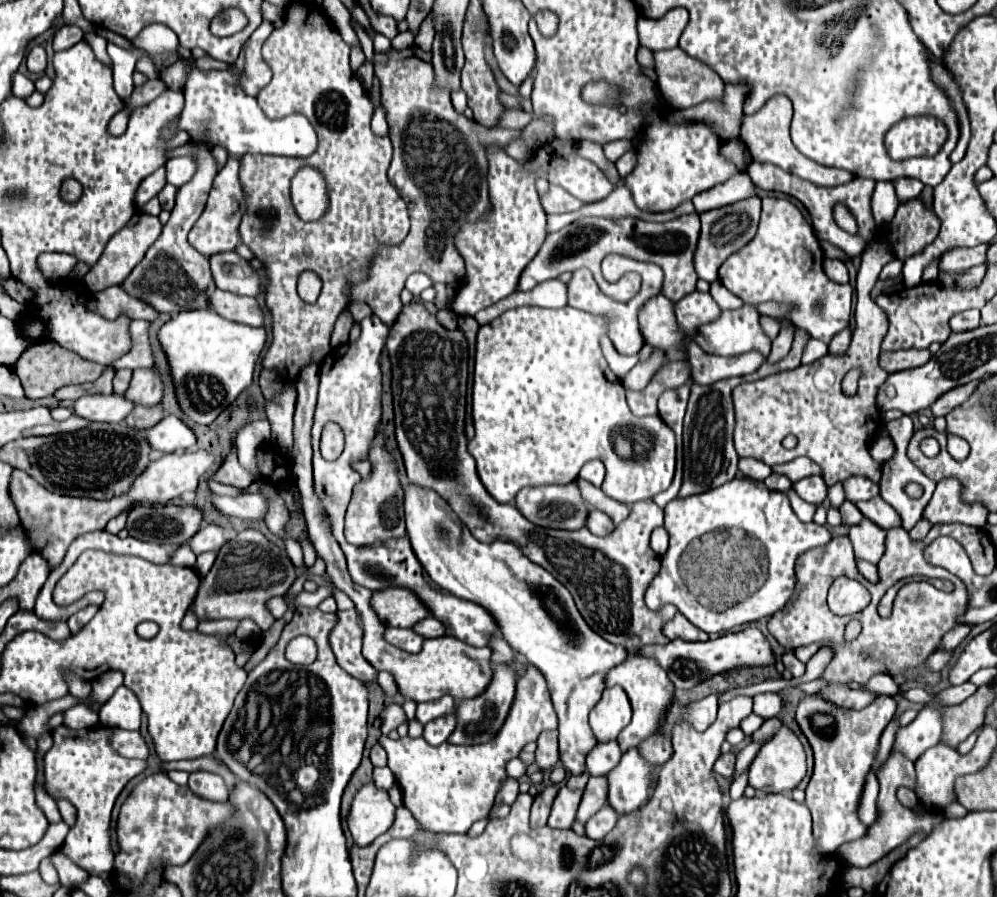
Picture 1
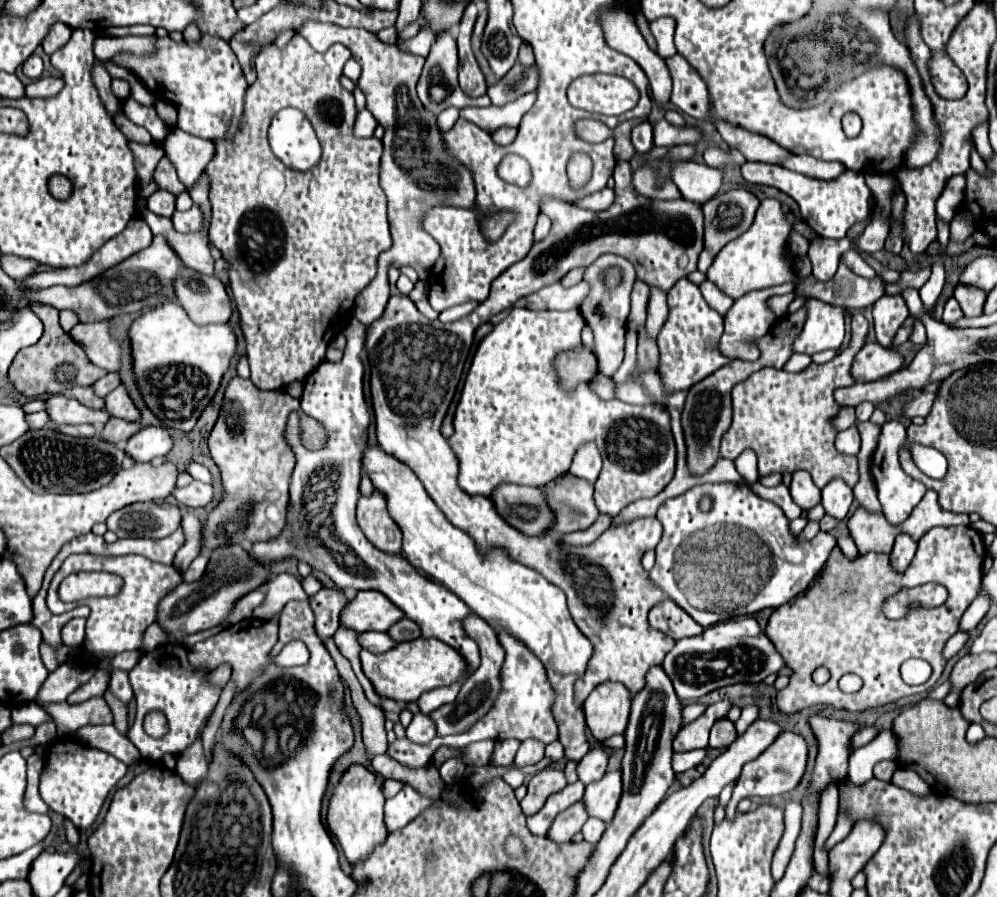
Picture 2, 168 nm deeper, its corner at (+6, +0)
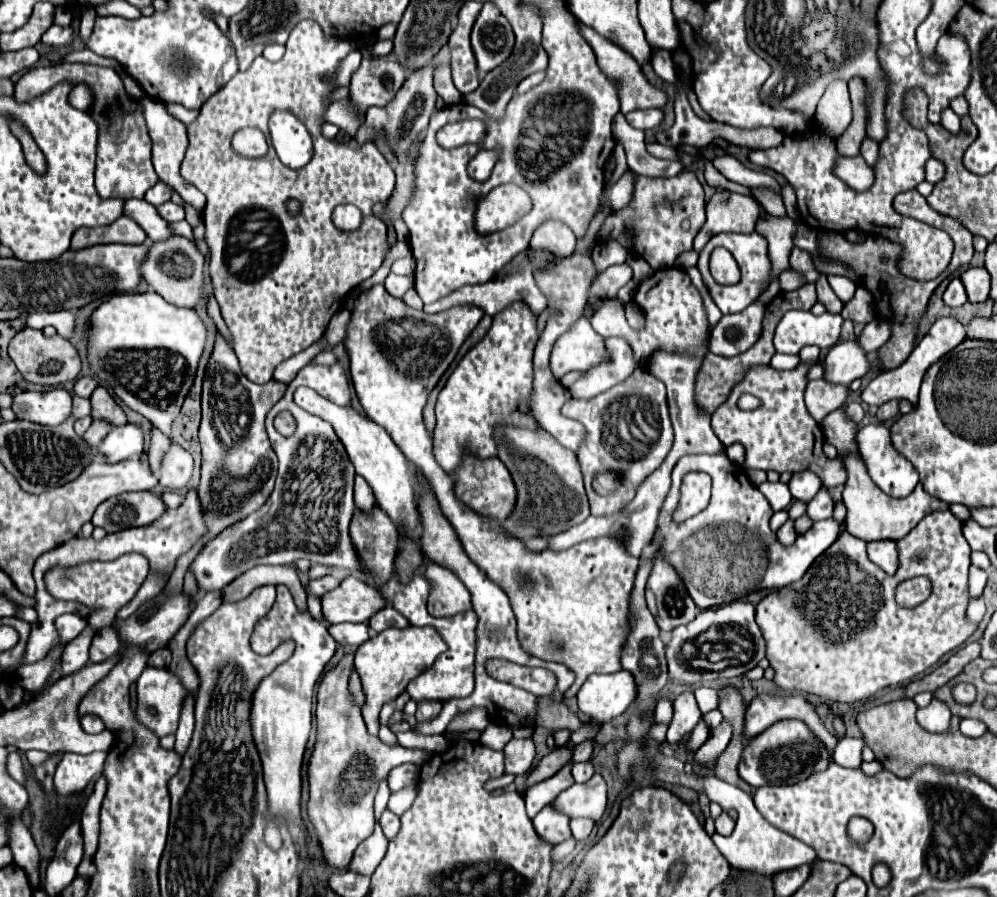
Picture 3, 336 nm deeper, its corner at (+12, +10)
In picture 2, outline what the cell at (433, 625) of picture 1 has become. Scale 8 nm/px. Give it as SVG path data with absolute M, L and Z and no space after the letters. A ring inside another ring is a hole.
M402 618L400 622L396 622L396 624L388 630L388 634L390 634L396 642L414 640L414 638L422 636L422 634L420 634L420 626L416 626L416 624L414 624L412 620L408 620L408 618Z

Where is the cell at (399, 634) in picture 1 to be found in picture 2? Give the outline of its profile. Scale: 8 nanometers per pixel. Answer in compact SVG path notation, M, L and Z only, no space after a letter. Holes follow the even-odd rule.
M364 632L360 634L360 646L370 652L386 652L392 650L398 642L390 638L388 632Z

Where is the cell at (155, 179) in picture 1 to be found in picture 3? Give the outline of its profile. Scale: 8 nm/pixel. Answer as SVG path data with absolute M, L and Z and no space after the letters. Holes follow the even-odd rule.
M144 96L142 100L142 106L144 106L144 116L146 116L146 124L148 124L148 132L150 132L150 138L154 142L154 148L152 148L152 162L154 162L154 168L156 168L156 174L162 182L170 184L186 204L194 206L198 212L202 212L204 208L204 196L190 184L186 184L180 176L180 162L184 158L184 152L186 152L186 146L188 146L188 136L186 136L186 126L176 120L174 116L170 116L166 112L166 106L158 100L150 100L148 96Z

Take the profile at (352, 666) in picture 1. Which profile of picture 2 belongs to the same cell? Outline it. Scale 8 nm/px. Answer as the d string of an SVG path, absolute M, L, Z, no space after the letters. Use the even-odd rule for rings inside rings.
M322 588L318 594L310 596L310 606L316 614L316 632L322 640L334 636L340 624L340 612L344 608L346 596L340 590Z

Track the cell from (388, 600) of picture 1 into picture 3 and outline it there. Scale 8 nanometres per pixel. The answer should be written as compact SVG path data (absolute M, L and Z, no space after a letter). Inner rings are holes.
M348 576L342 584L322 596L322 614L328 624L366 622L386 602L380 592L356 576Z

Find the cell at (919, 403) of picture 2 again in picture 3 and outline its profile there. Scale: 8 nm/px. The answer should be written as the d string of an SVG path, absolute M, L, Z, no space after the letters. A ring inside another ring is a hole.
M890 400L890 402L882 404L882 406L878 408L878 412L876 412L878 422L888 422L888 420L892 420L892 418L896 418L896 416L898 416L898 400Z

